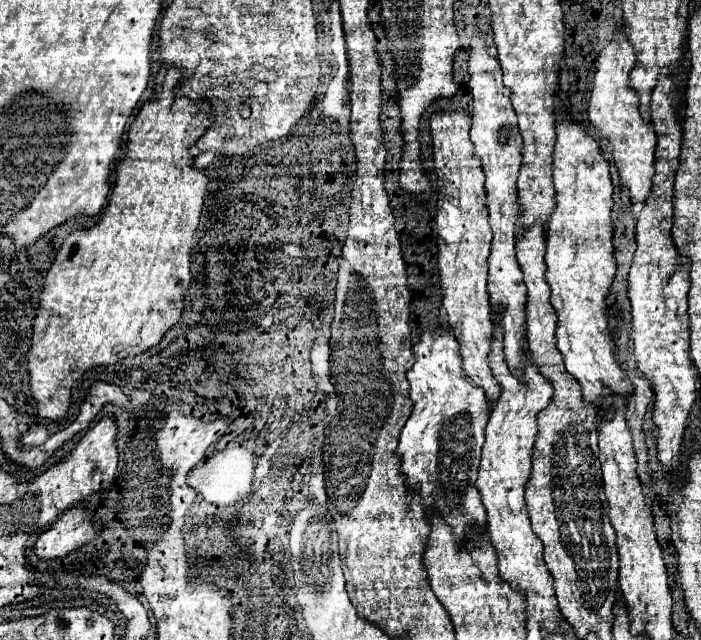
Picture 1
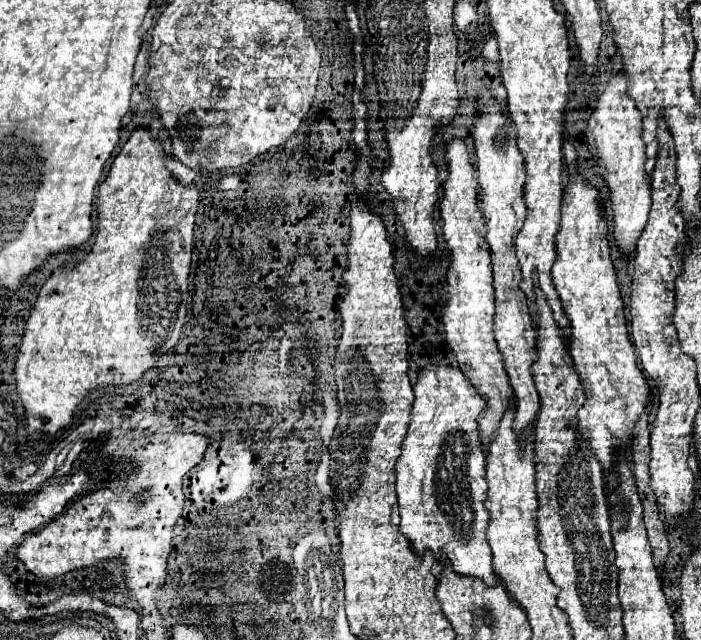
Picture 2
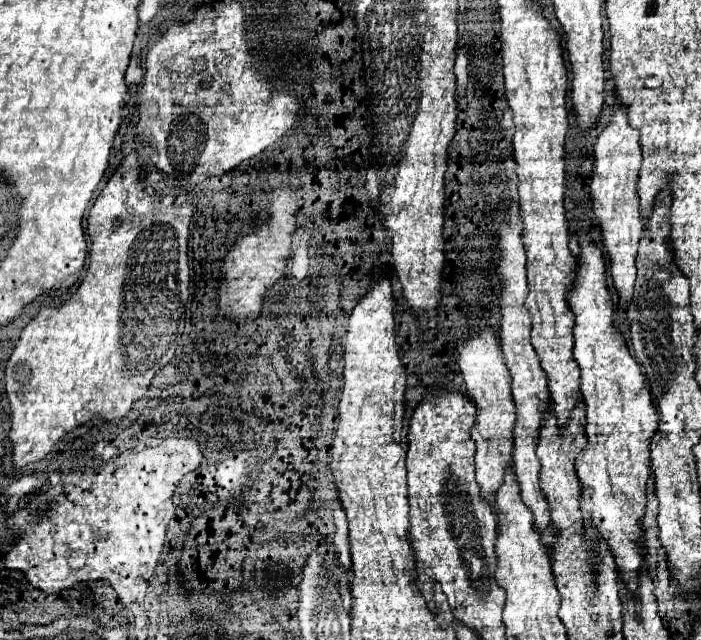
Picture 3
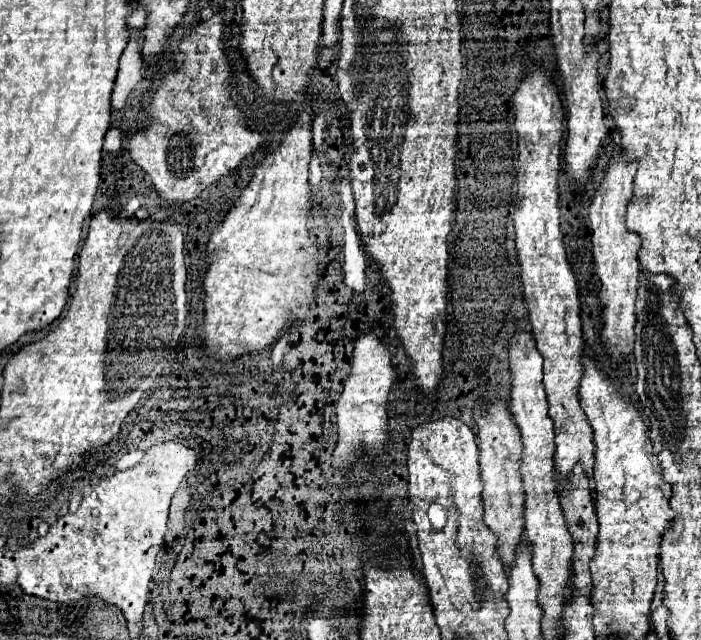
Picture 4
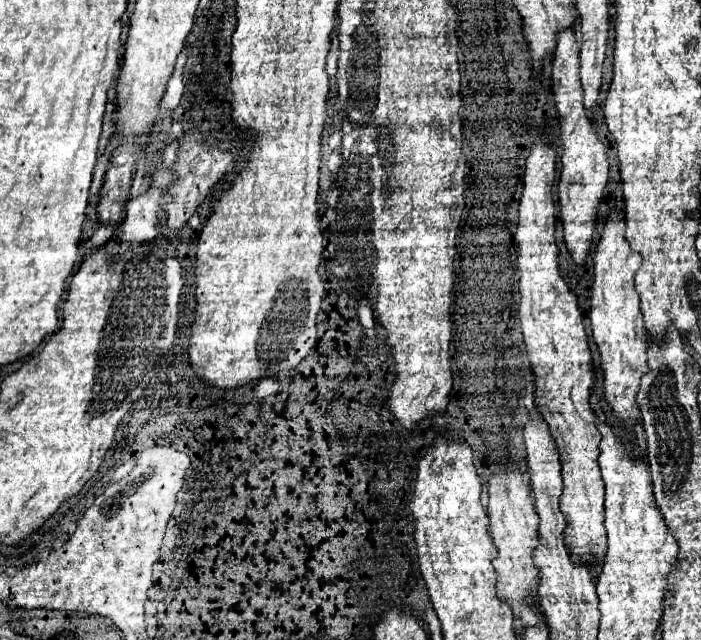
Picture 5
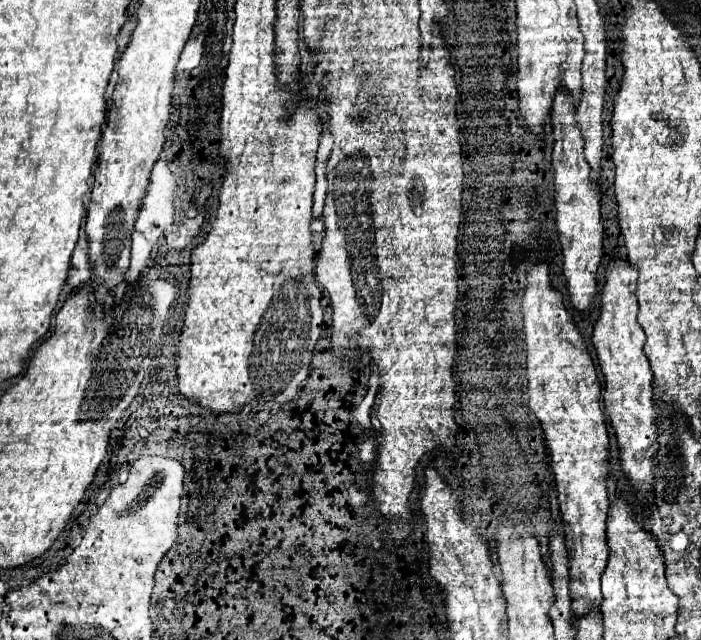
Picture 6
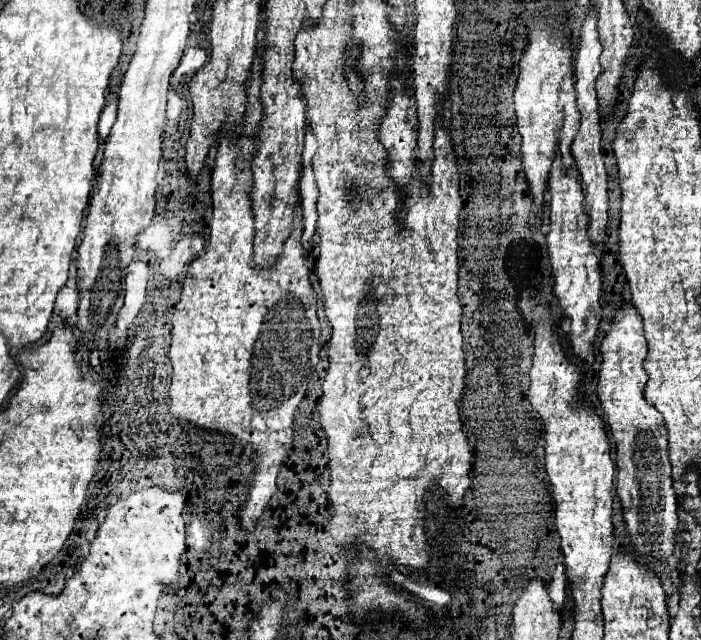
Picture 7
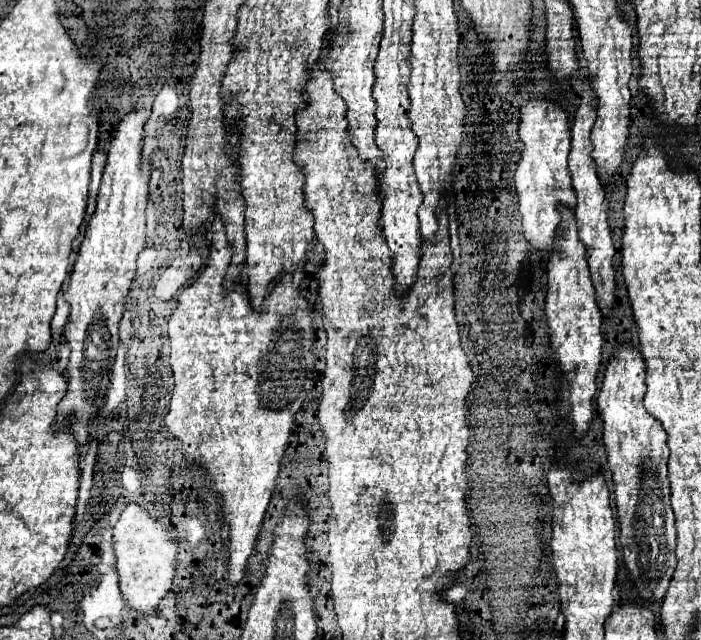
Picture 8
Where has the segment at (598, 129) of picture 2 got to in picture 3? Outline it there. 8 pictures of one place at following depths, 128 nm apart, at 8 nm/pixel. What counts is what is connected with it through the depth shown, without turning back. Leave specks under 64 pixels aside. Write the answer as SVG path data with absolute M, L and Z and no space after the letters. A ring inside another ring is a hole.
M616 106L616 108L618 110L612 112L610 124L602 130L594 148L594 174L590 182L590 194L592 194L594 216L600 222L600 238L610 260L612 284L618 292L618 308L626 310L634 294L634 280L636 280L634 260L636 260L638 242L644 230L644 220L640 218L638 196L636 196L642 152L638 142L640 134L628 124L626 108L624 106Z

